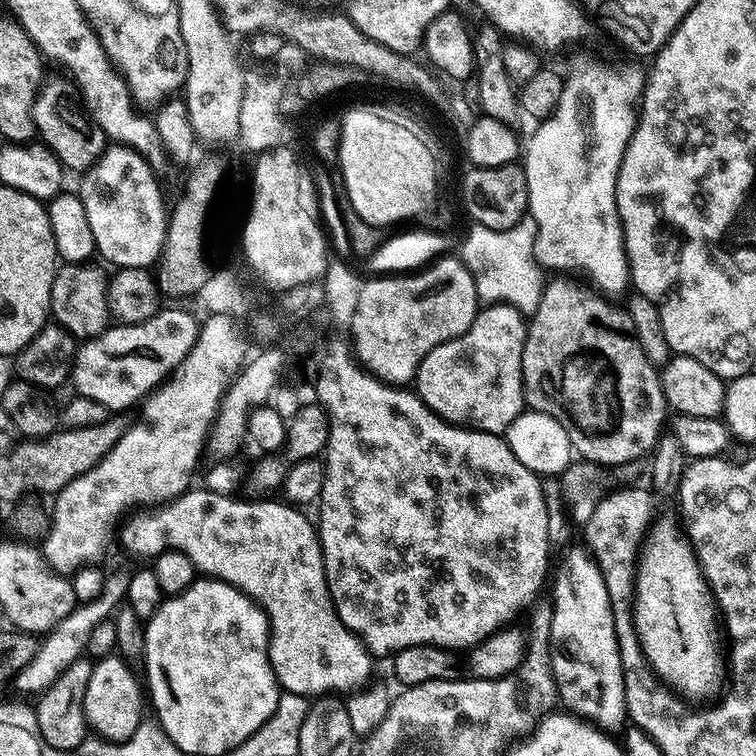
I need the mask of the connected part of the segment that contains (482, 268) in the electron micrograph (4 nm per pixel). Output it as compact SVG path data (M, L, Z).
M530 215L523 216L514 226L506 230L490 230L486 226L473 223L468 237L458 248L458 259L474 278L477 301L489 304L509 304L517 308L525 318L530 318L538 310L538 302L544 293L545 269L540 267L534 254L536 223Z

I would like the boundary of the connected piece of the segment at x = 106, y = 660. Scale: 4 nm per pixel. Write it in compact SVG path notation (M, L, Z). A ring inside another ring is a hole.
M116 654L97 659L92 665L90 686L86 686L84 699L84 718L88 722L89 729L97 737L117 742L129 740L142 722L143 716L140 715L143 714L144 708L146 712L142 684L141 681L140 684L136 681L135 674L128 668L131 668L129 661Z

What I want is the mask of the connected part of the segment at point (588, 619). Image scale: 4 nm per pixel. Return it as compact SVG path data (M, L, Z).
M574 547L564 552L564 561L557 572L555 569L551 581L548 622L550 680L556 689L559 703L571 715L581 717L609 734L616 734L616 731L619 733L625 727L628 711L610 594L606 594L606 582L596 561L585 549L583 552Z

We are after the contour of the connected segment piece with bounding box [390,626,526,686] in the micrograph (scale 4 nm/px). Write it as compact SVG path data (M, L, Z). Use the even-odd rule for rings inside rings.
M505 626L493 636L487 636L481 644L469 648L463 654L447 648L436 648L432 644L410 646L391 657L392 672L401 680L401 685L411 686L435 680L493 680L502 678L520 664L524 656L526 636L516 626Z

